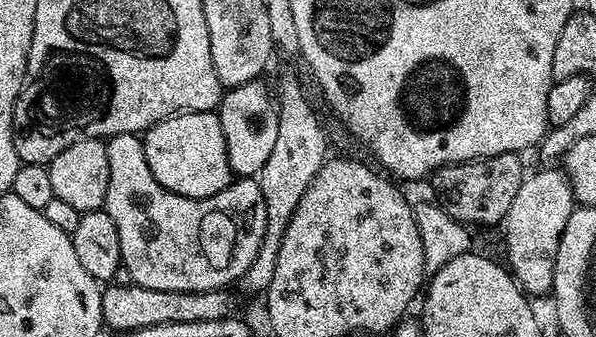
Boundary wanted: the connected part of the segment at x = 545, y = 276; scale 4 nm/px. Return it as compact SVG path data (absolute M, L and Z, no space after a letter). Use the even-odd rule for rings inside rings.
M562 169L539 170L536 174L528 173L513 205L503 217L503 246L507 249L506 265L512 278L528 295L552 293L555 285L555 265L557 248L561 244L561 232L569 224L569 216L577 209L575 193L571 191L571 181Z

